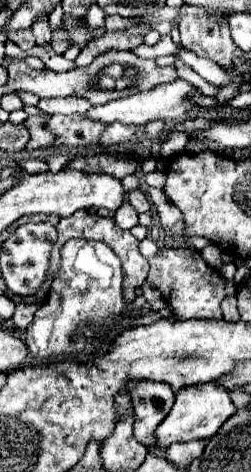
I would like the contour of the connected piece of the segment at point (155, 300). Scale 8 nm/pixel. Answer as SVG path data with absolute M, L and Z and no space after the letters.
M144 284L144 286L142 286L142 290L146 292L144 296L146 296L146 300L148 300L150 310L162 310L162 308L166 308L166 302L164 302L164 300L162 300L162 296L156 292L156 288L152 288L150 284Z

